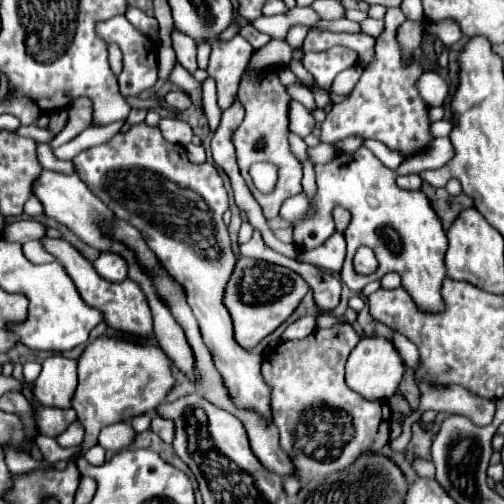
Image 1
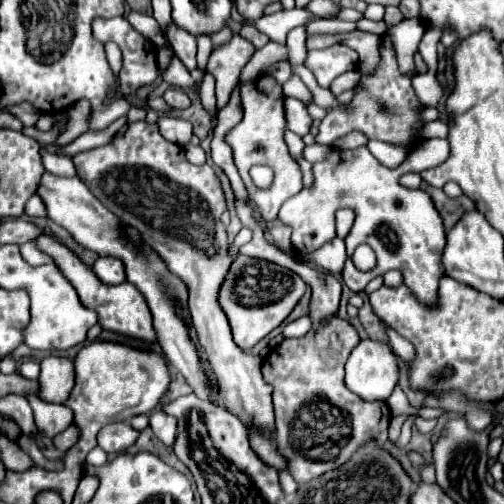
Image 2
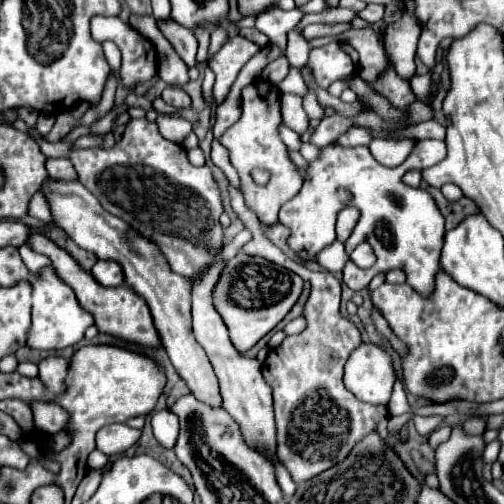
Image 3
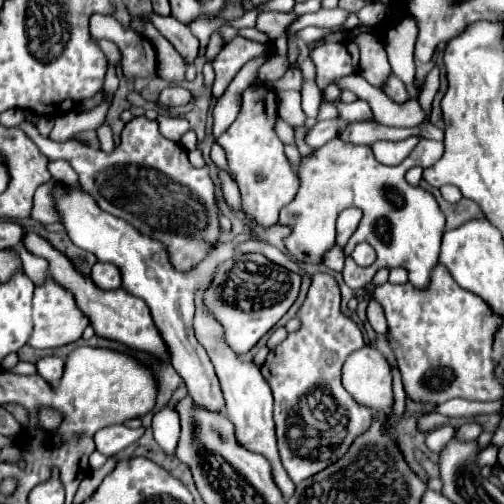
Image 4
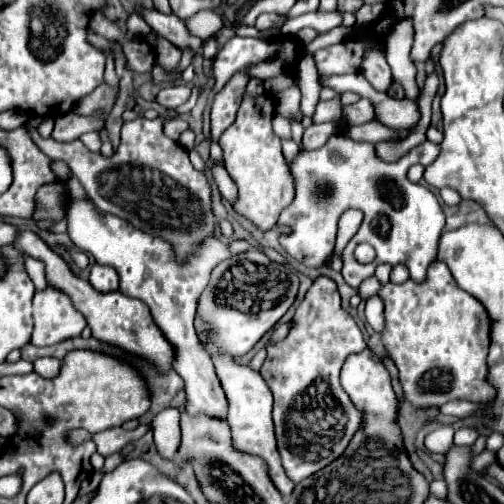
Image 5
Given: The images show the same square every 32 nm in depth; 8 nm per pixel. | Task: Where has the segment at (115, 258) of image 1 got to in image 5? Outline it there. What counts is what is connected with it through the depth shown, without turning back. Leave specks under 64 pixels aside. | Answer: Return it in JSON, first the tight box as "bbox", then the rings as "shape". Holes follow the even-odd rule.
{"bbox":[90,264,120,292],"shape":[[[102,264],[92,266],[90,282],[100,292],[112,292],[112,290],[118,290],[118,286],[120,286],[118,272],[112,266],[102,266]]]}

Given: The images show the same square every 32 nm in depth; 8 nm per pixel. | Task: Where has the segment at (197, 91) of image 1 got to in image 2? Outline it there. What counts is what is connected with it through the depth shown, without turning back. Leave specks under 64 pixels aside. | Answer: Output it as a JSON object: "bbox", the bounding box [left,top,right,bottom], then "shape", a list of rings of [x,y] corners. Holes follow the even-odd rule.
{"bbox":[164,56,196,88],"shape":[[[176,56],[172,58],[170,68],[164,72],[164,80],[172,86],[180,86],[180,88],[192,88],[196,84],[196,80],[190,76],[190,72],[184,68],[184,64],[180,64],[180,60],[176,60]]]}

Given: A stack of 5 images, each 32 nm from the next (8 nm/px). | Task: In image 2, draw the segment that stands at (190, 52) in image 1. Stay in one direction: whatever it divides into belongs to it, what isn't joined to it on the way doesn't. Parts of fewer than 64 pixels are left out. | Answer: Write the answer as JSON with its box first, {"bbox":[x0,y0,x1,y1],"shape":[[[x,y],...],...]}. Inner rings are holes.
{"bbox":[168,24,196,70],"shape":[[[174,24],[168,28],[168,38],[170,38],[170,46],[172,46],[174,54],[180,58],[180,62],[188,70],[194,70],[196,68],[196,38],[188,36],[188,32],[184,32],[182,28],[176,28]]]}

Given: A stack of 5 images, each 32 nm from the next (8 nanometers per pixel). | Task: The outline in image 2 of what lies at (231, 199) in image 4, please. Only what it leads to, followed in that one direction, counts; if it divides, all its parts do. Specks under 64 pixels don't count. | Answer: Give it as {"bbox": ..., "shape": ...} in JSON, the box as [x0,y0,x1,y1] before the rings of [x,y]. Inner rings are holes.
{"bbox":[234,199,391,484],"shape":[[[235,199],[234,205],[242,224],[249,225],[253,234],[252,240],[244,244],[240,252],[292,268],[312,288],[312,330],[302,338],[282,340],[282,344],[276,348],[278,356],[268,358],[270,370],[262,370],[264,380],[272,386],[278,448],[284,452],[284,456],[288,456],[294,480],[298,484],[306,484],[324,472],[344,466],[350,456],[368,440],[376,438],[382,446],[389,438],[391,411],[386,402],[364,402],[344,384],[344,364],[360,342],[360,336],[348,320],[334,316],[340,304],[340,282],[330,272],[320,272],[270,246],[264,240],[262,230],[256,226],[252,210],[242,200]],[[324,318],[328,318],[328,324],[322,324]]]}

